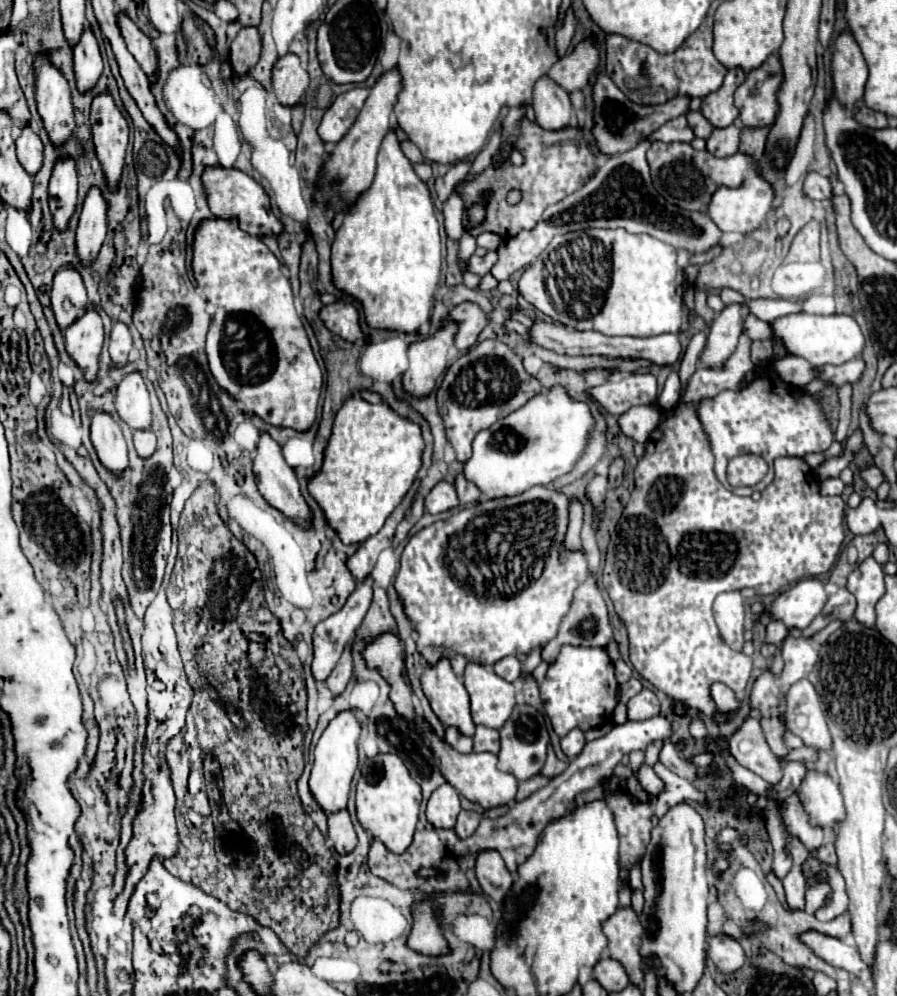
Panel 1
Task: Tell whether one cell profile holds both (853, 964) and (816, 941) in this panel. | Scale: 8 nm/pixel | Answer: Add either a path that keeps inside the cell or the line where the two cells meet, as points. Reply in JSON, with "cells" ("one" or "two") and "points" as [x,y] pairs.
{"cells":"one","points":[[833,952]]}

